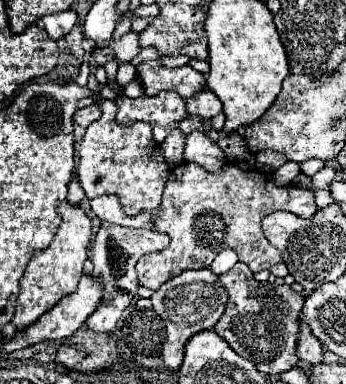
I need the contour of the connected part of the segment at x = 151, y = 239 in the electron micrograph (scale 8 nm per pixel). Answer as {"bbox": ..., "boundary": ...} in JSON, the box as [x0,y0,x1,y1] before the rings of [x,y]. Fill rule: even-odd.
{"bbox":[87,222,169,334],"boundary":[[[103,222],[95,242],[93,242],[93,276],[101,282],[103,286],[103,296],[101,296],[101,304],[95,308],[95,312],[89,316],[87,326],[95,332],[107,332],[111,334],[115,330],[115,324],[119,320],[119,316],[123,314],[123,310],[131,304],[131,300],[137,294],[139,282],[137,282],[137,272],[135,272],[135,264],[137,260],[145,254],[145,252],[157,252],[163,250],[169,244],[169,236],[167,234],[157,234],[153,230],[135,230],[135,228],[125,228],[125,226],[117,226],[117,224],[109,224]]]}

